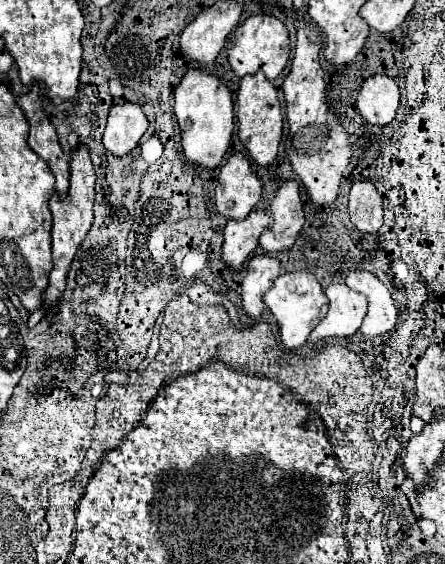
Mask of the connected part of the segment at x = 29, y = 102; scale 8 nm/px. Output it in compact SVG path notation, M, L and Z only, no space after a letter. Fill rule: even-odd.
M37 87L31 89L29 93L25 93L23 97L19 97L17 103L23 109L23 113L29 121L29 127L31 127L27 143L41 159L47 161L49 169L53 171L53 175L57 179L57 183L55 183L57 195L59 195L59 199L63 199L69 189L69 163L57 141L55 127L49 123L45 111L41 109Z

